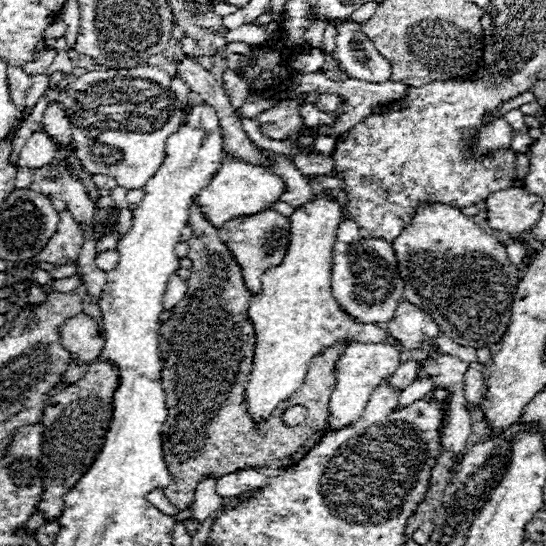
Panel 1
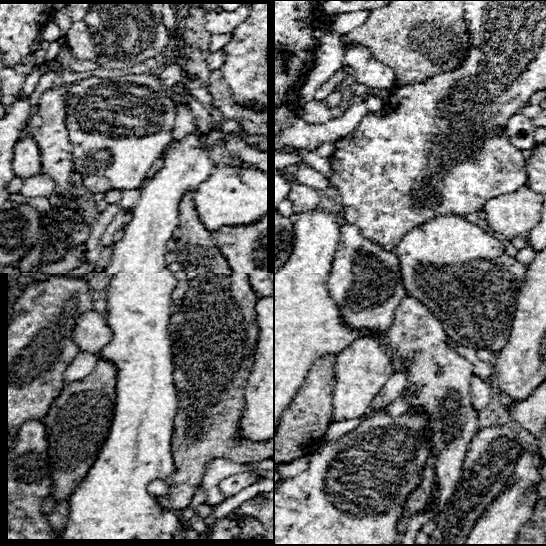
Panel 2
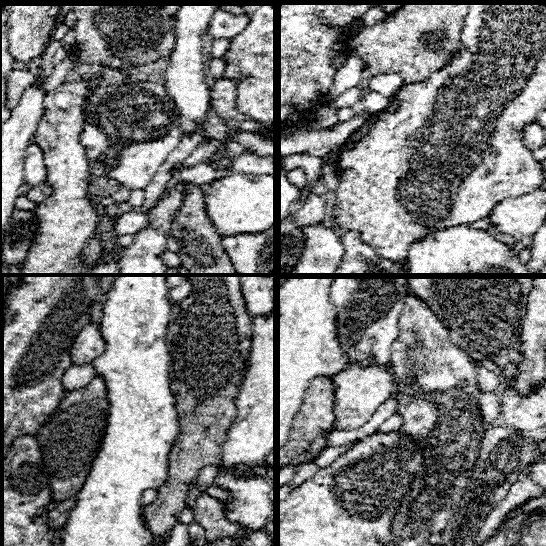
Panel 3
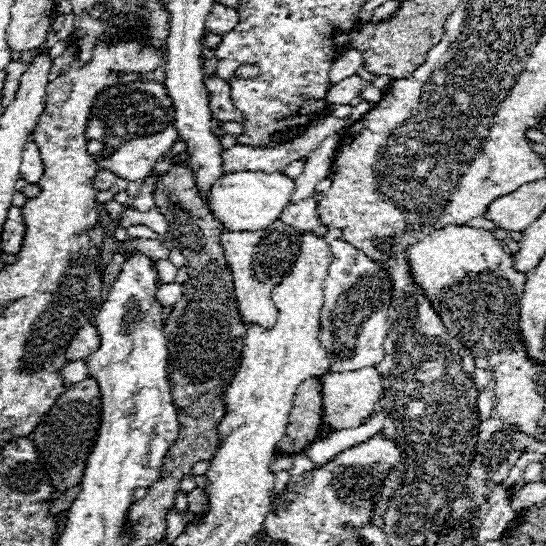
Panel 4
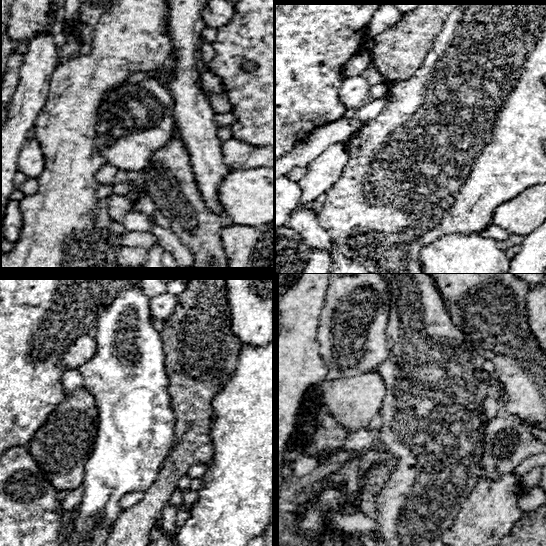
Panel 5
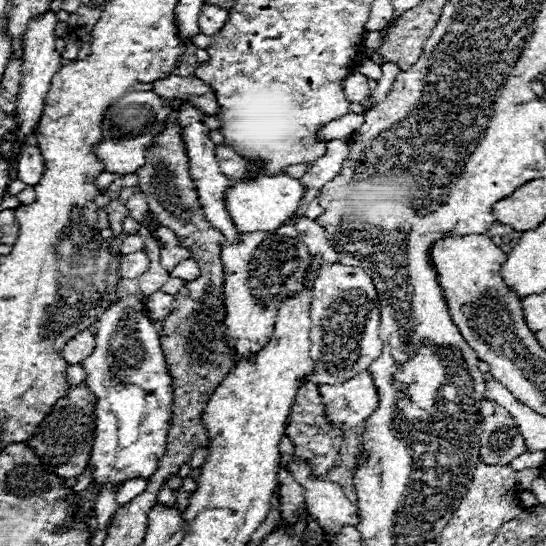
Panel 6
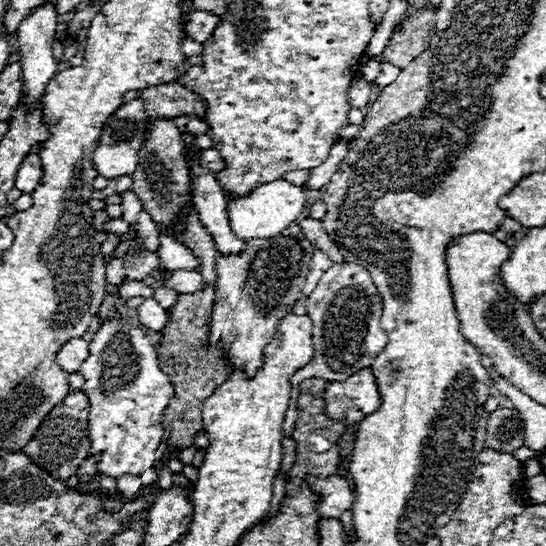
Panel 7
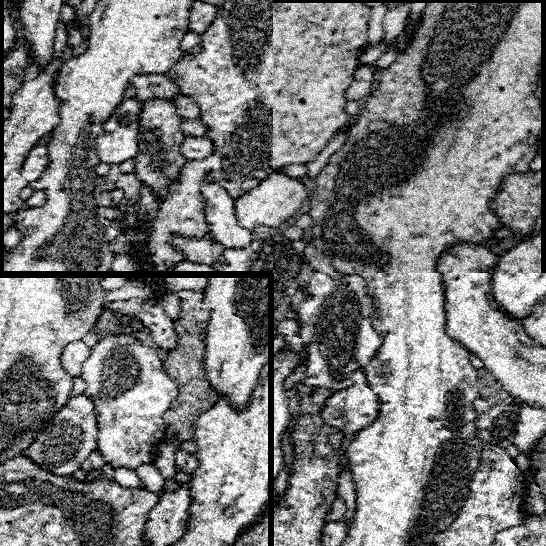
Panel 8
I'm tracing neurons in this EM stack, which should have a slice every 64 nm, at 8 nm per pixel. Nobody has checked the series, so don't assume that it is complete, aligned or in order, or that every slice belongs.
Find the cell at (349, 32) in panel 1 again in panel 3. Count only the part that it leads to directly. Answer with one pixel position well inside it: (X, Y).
(388, 85)

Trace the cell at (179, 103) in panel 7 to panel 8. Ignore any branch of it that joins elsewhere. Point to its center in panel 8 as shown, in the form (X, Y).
(147, 87)

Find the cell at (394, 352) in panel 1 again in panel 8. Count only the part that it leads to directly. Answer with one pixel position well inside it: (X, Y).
(351, 411)

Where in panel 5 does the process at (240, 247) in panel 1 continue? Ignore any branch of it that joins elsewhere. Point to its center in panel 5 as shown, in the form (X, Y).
(259, 258)

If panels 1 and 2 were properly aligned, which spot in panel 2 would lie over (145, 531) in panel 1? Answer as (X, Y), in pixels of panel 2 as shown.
(152, 524)

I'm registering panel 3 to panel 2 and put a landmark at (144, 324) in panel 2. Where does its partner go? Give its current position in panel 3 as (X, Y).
(140, 334)

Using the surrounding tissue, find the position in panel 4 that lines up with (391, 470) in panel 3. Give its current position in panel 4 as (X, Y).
(384, 465)

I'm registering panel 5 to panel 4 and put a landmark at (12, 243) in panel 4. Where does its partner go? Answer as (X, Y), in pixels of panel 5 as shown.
(13, 237)

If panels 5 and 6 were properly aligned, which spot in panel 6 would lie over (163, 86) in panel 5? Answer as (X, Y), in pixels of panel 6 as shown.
(162, 92)

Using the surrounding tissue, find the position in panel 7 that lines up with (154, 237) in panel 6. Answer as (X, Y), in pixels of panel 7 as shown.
(150, 243)

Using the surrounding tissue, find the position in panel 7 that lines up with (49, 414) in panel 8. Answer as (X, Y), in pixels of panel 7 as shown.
(46, 413)

